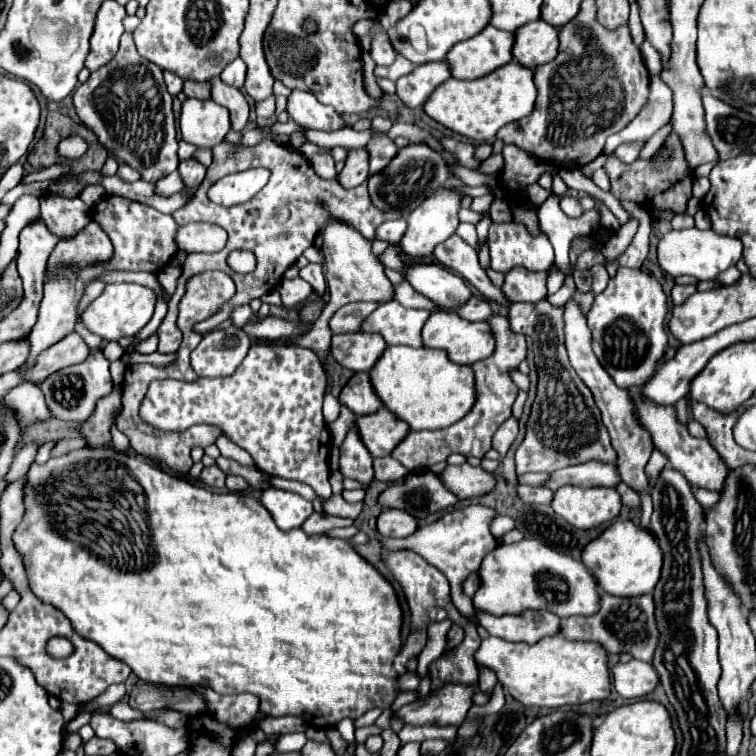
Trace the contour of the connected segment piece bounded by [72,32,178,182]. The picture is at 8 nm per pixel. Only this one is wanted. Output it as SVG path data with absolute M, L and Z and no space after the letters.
M128 32L122 34L118 54L108 64L104 64L100 70L92 72L90 78L76 88L72 100L74 100L74 108L76 108L76 114L82 120L82 124L86 124L90 130L94 130L94 134L98 136L102 146L118 162L124 162L130 168L138 170L142 180L156 182L178 168L178 154L176 154L178 140L176 140L176 118L172 112L172 96L168 94L168 90L164 86L162 70L136 52L136 46L134 46L134 42L130 42Z

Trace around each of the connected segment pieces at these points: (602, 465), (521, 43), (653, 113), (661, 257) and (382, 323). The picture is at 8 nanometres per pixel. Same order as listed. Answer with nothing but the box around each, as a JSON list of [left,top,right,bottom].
[[546,462,622,490],[512,20,558,66],[606,44,672,150],[658,230,742,280],[360,300,430,348]]

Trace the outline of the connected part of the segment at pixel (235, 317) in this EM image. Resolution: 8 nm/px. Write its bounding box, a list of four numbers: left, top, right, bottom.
[230,304,252,326]

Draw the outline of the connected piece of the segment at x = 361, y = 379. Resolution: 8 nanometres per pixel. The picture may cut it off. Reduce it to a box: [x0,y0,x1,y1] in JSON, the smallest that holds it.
[340,372,382,416]

